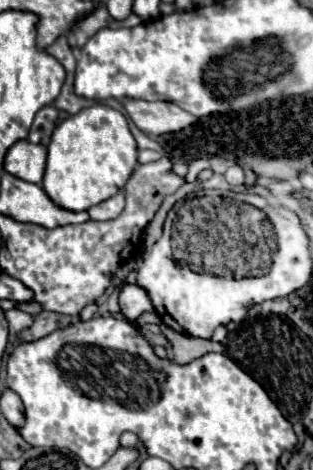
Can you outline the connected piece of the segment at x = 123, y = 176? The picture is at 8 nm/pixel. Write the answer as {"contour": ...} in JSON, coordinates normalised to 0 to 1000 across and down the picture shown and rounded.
{"contour":[[[316,219],[188,262],[150,321],[137,402],[188,440],[227,449],[278,449],[380,411],[444,351],[438,304],[412,279],[406,253],[380,236]]]}

